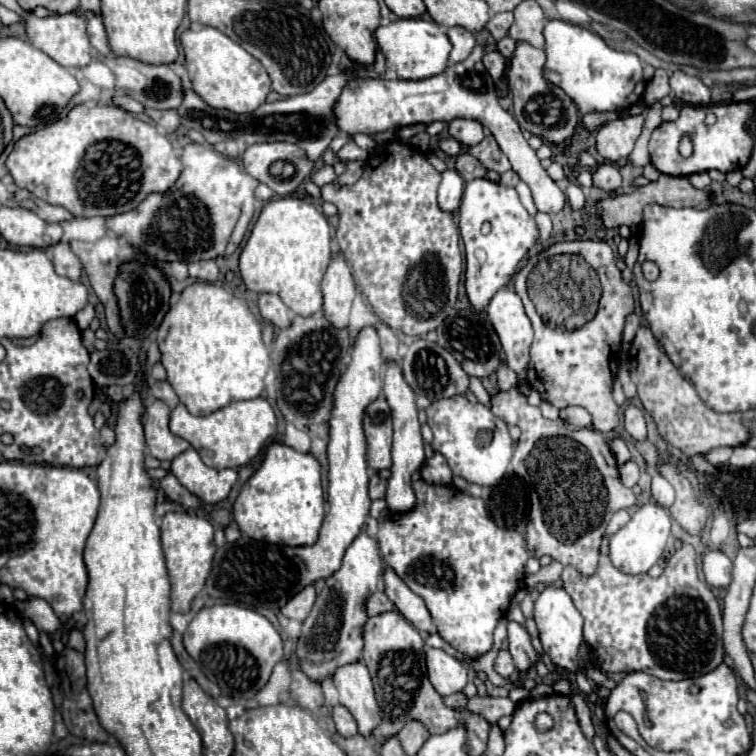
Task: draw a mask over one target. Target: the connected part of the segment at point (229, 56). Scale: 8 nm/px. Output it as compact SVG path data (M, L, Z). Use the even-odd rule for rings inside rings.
M201 27L199 31L187 29L181 33L181 45L191 87L201 95L201 99L205 99L205 103L239 115L251 113L265 103L265 97L271 91L271 79L265 67L225 33L215 27Z

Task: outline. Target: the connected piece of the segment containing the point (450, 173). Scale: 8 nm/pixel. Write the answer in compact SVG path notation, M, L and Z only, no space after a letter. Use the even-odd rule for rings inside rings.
M455 169L443 171L443 179L439 185L439 205L445 211L455 211L463 197L463 177Z

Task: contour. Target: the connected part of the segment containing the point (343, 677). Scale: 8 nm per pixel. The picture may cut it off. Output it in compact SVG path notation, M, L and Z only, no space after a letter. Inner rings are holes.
M363 661L343 665L333 673L333 681L339 691L339 703L357 719L359 733L371 735L373 727L381 723L381 717L377 715L379 711L367 665Z

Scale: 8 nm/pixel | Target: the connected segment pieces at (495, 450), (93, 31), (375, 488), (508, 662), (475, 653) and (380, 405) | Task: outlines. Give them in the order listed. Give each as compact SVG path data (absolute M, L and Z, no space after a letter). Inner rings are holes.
M455 395L431 403L427 407L427 423L433 431L431 447L447 459L453 475L485 487L493 487L503 479L513 455L513 441L505 421L495 417L491 409L481 403L471 405L463 395Z
M91 17L87 21L87 31L89 31L89 37L91 37L91 45L103 53L103 55L109 55L111 53L111 47L109 47L109 41L107 41L107 33L105 33L105 25L103 25L103 19L101 17Z
M373 475L369 481L369 497L371 499L383 499L387 491L387 481L381 479L379 475Z
M499 651L497 661L495 661L495 671L497 671L501 677L505 677L505 679L509 679L509 677L513 675L515 667L513 667L513 659L511 659L509 651Z
M423 479L415 481L413 483L413 491L415 491L415 497L417 497L417 503L413 509L405 511L405 513L383 513L383 517L379 519L379 531L377 531L377 541L379 541L379 549L381 549L381 555L385 559L385 563L407 583L407 587L417 593L419 597L423 597L431 617L433 617L433 623L437 627L437 633L453 647L457 649L459 653L471 657L471 659L479 659L481 655L485 655L491 647L493 647L493 631L499 623L501 617L505 617L507 609L509 609L509 601L511 597L517 593L517 589L523 585L523 579L525 579L525 563L529 559L529 551L525 549L525 539L513 531L513 529L499 529L495 525L495 521L489 517L487 513L487 505L481 497L471 497L467 493L461 493L459 489L455 489L453 485L429 485L425 483Z
M385 397L377 399L365 409L363 429L367 437L367 463L373 471L391 469L391 443L393 443L393 427L391 427L391 409Z

